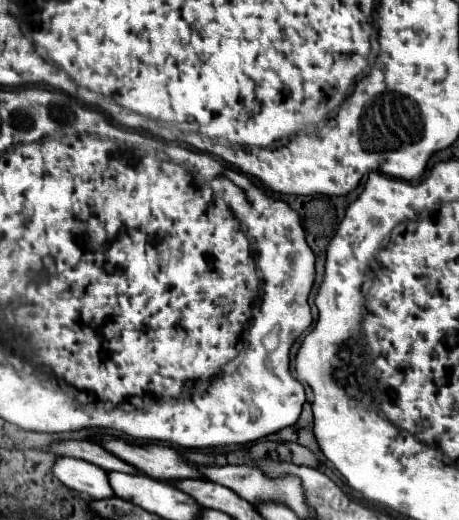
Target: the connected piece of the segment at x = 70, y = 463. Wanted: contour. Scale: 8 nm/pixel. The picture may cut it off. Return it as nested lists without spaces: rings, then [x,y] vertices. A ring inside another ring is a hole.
[[[57,458],[51,470],[57,480],[75,492],[85,492],[95,500],[113,496],[113,490],[107,482],[107,472],[91,462],[77,458]]]

